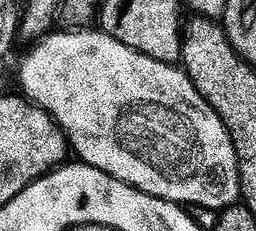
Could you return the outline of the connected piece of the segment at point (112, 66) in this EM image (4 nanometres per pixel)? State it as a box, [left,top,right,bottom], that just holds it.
[18,28,238,212]

